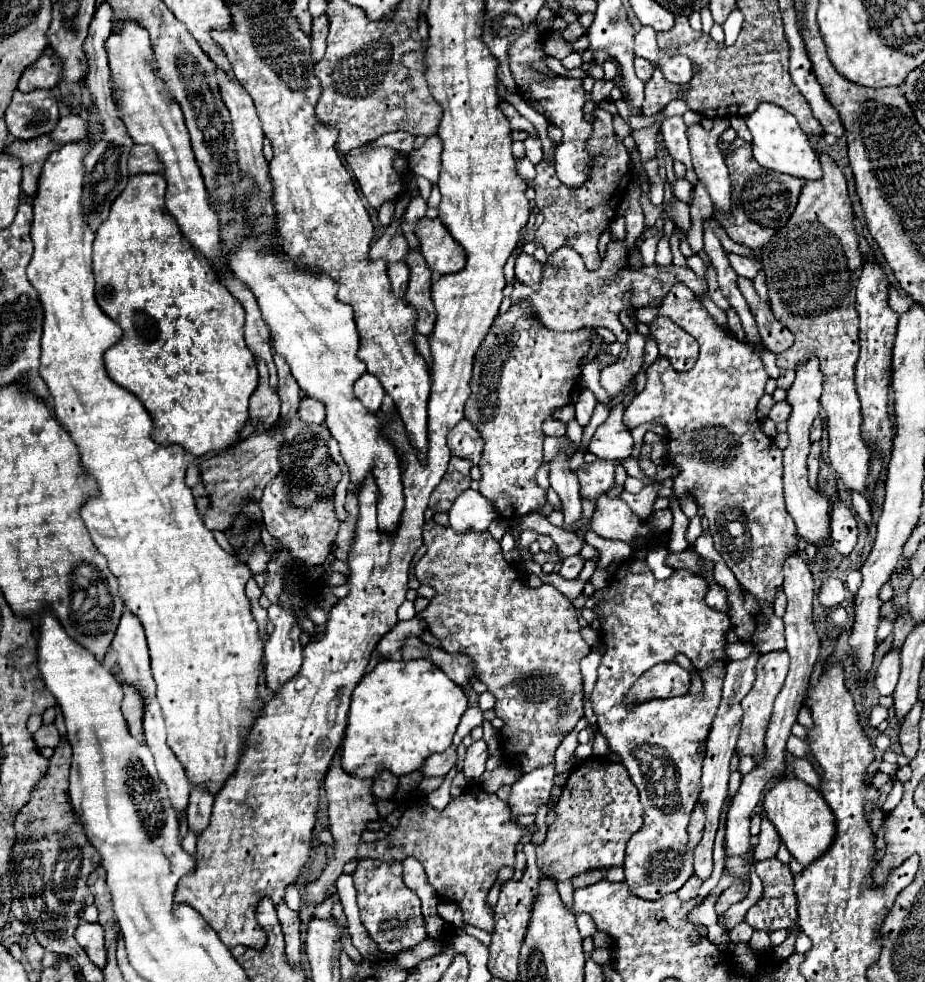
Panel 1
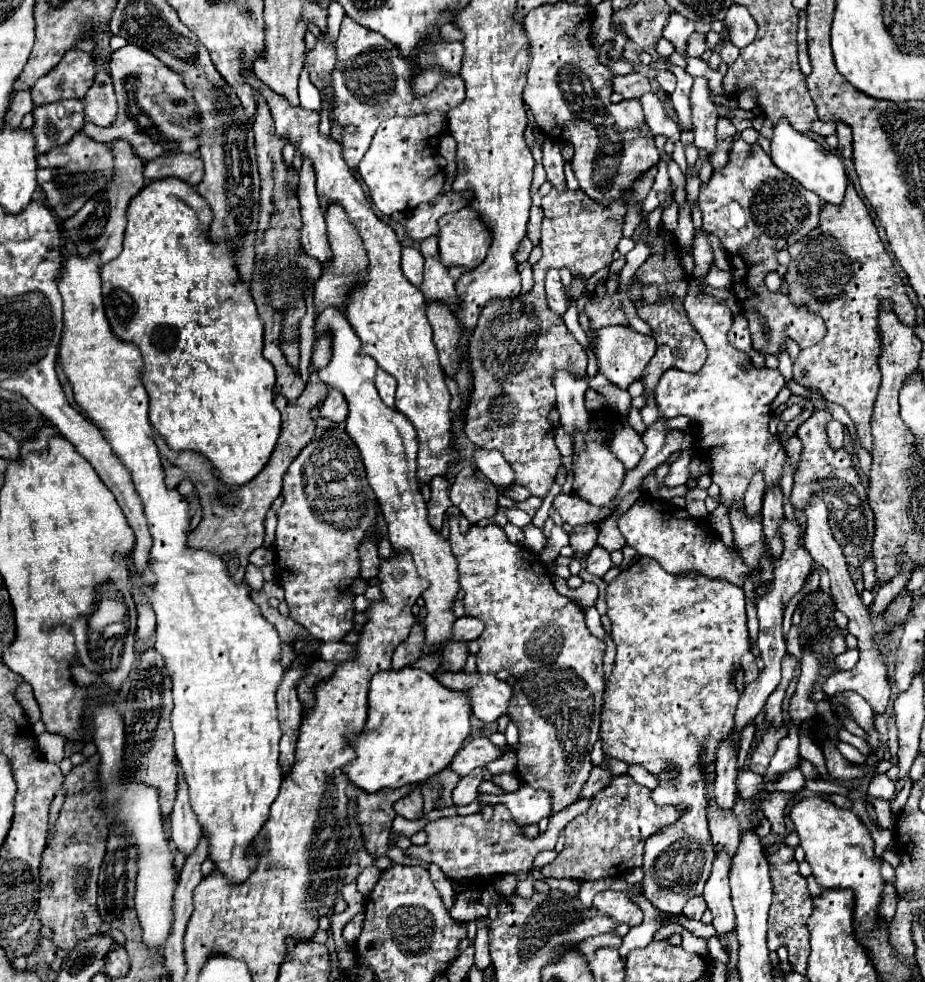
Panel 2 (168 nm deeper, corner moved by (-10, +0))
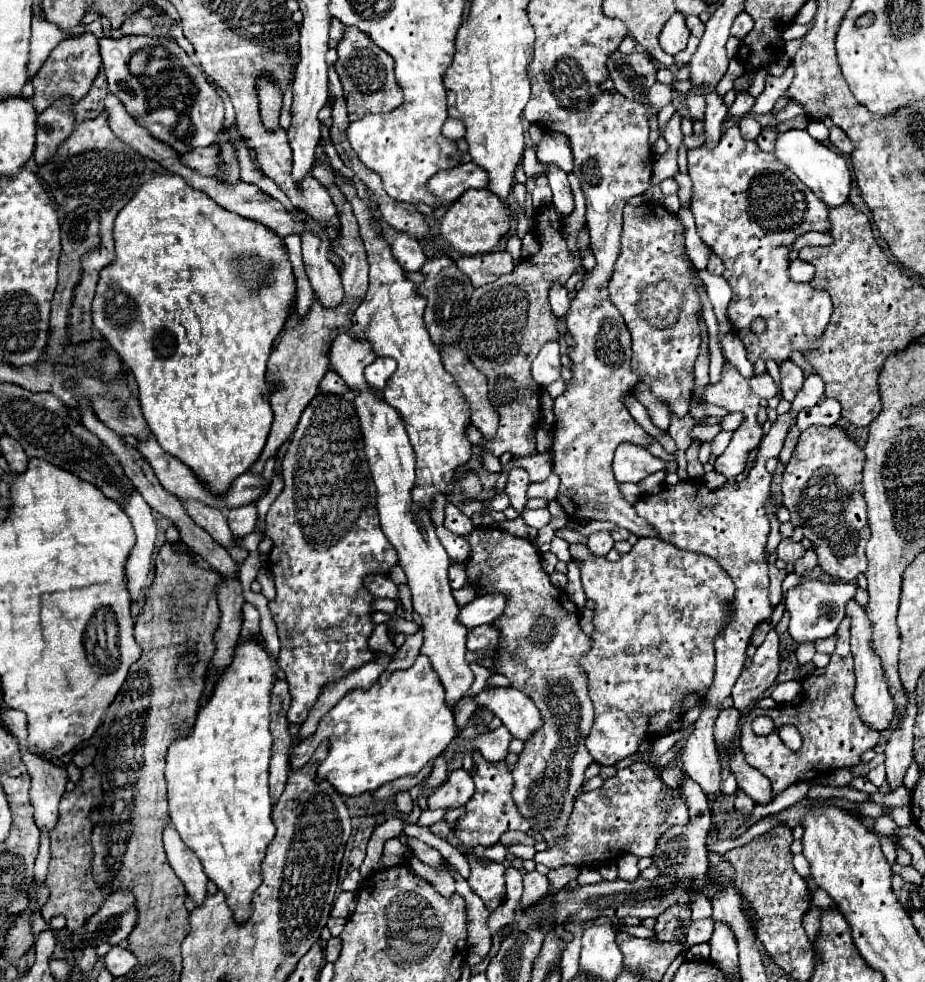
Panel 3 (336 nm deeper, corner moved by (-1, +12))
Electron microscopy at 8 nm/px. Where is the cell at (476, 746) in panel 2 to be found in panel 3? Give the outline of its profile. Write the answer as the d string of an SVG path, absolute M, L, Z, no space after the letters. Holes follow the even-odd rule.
M502 725L494 731L486 731L486 733L478 733L472 739L472 749L480 751L484 755L486 761L500 761L506 757L508 753L508 743L510 743L512 735L510 731Z

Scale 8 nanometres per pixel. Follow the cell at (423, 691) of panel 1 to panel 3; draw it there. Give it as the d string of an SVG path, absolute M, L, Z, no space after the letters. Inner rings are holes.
M418 655L410 669L400 671L384 671L378 681L366 691L350 691L350 695L342 697L330 713L326 713L318 729L312 737L294 745L290 751L290 767L302 767L320 745L322 739L330 741L330 753L318 767L318 779L328 779L334 789L342 795L360 795L366 791L374 791L384 783L390 783L404 775L418 773L428 761L436 759L456 737L456 719L444 699L444 687L434 675L430 661L424 655Z

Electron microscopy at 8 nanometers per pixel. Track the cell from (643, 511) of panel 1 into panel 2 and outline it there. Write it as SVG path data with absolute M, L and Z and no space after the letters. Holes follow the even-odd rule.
M683 451L681 457L671 463L669 467L669 473L665 477L665 483L669 487L677 487L677 485L685 485L687 479L689 479L689 463L691 463L691 453L689 451Z

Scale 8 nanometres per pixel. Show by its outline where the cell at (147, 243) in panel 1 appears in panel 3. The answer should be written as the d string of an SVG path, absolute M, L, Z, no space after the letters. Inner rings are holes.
M166 173L166 175L156 175L150 181L146 181L134 193L134 197L124 205L124 209L118 213L116 223L114 223L114 243L116 243L116 251L114 251L116 257L110 265L106 265L100 271L100 281L98 281L94 303L92 303L94 329L106 339L106 343L120 355L122 363L134 373L144 419L148 421L162 449L178 457L190 469L194 469L194 473L210 487L210 491L224 493L230 487L230 483L238 475L246 473L250 465L260 457L264 443L268 439L270 425L272 425L272 409L270 409L268 389L266 389L266 379L264 379L266 363L268 363L272 345L280 337L288 311L296 299L296 279L292 273L292 265L288 261L284 241L278 235L270 233L270 229L262 227L262 223L254 223L246 217L238 217L222 209L206 193L192 189L182 177Z

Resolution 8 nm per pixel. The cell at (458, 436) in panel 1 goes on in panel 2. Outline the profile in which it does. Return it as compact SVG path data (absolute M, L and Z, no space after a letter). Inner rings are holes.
M475 449L473 453L475 463L479 467L479 471L503 493L505 489L515 485L515 473L511 471L511 465L503 459L503 455L499 451L483 451L483 449Z

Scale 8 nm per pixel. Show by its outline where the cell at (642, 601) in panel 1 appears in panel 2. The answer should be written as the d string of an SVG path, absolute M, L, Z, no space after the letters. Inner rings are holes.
M639 557L635 565L621 571L615 581L607 583L605 601L617 655L605 687L599 737L603 741L605 757L624 761L628 765L643 765L649 773L661 779L659 787L651 791L657 805L677 805L681 809L681 819L677 823L647 839L643 863L643 895L659 911L681 913L687 899L703 895L703 887L711 875L711 865L715 859L705 813L705 789L713 783L713 779L703 775L703 747L709 773L715 773L715 749L719 741L731 733L731 727L735 725L735 707L739 703L737 687L731 685L731 667L735 663L743 667L745 684L755 681L760 672L755 655L749 651L745 595L741 587L731 585L725 579L707 579L701 573L697 577L671 575L655 559Z

